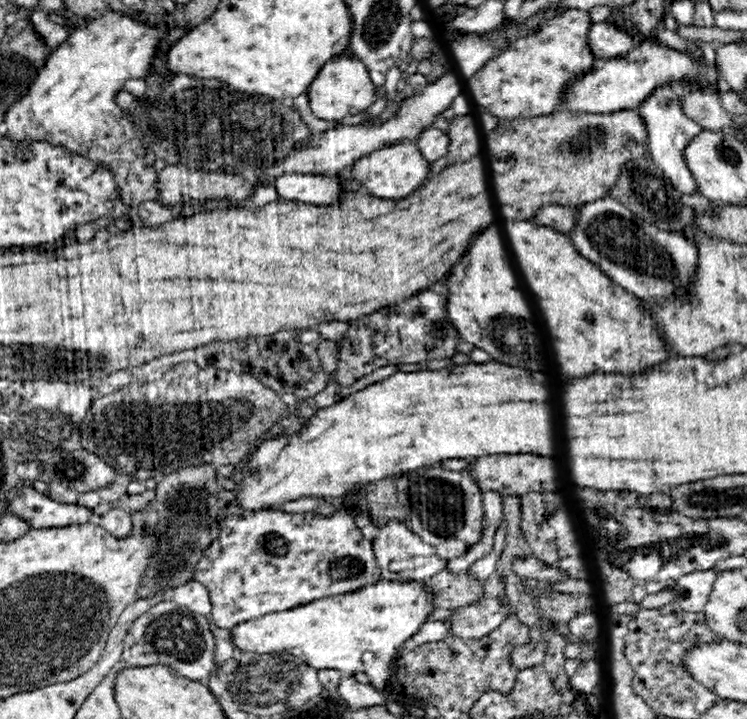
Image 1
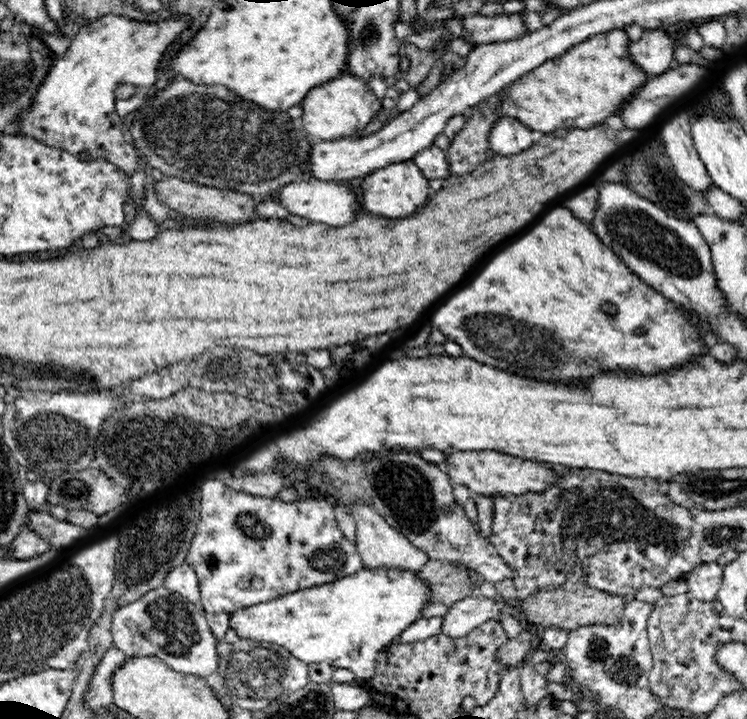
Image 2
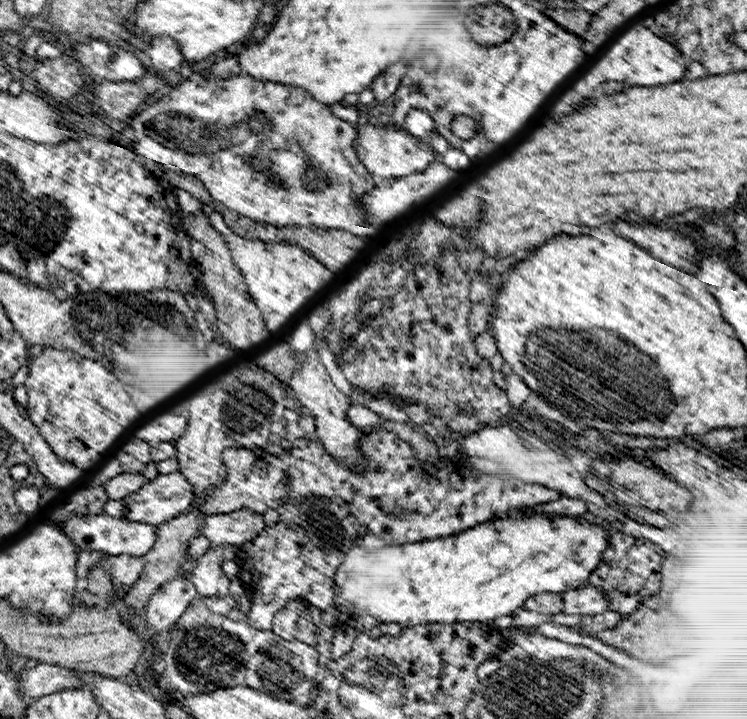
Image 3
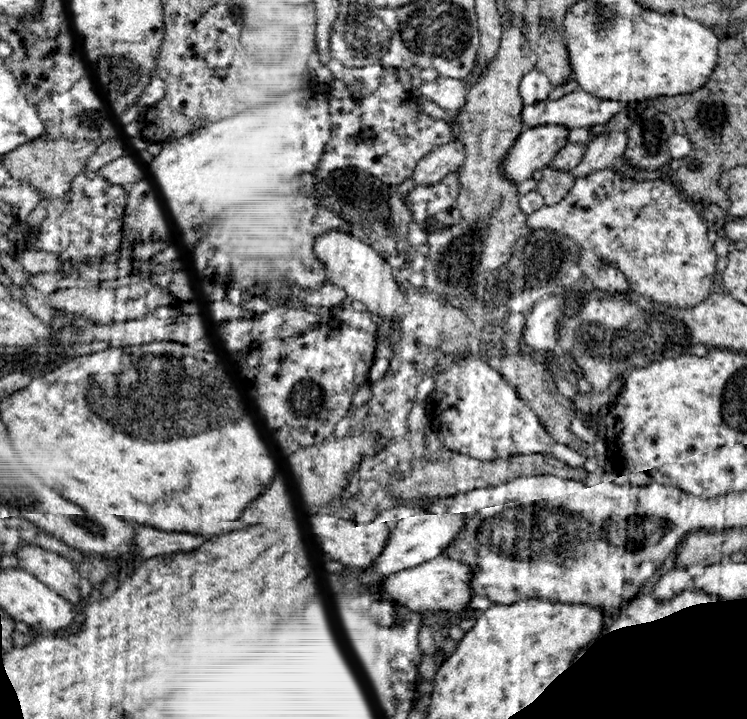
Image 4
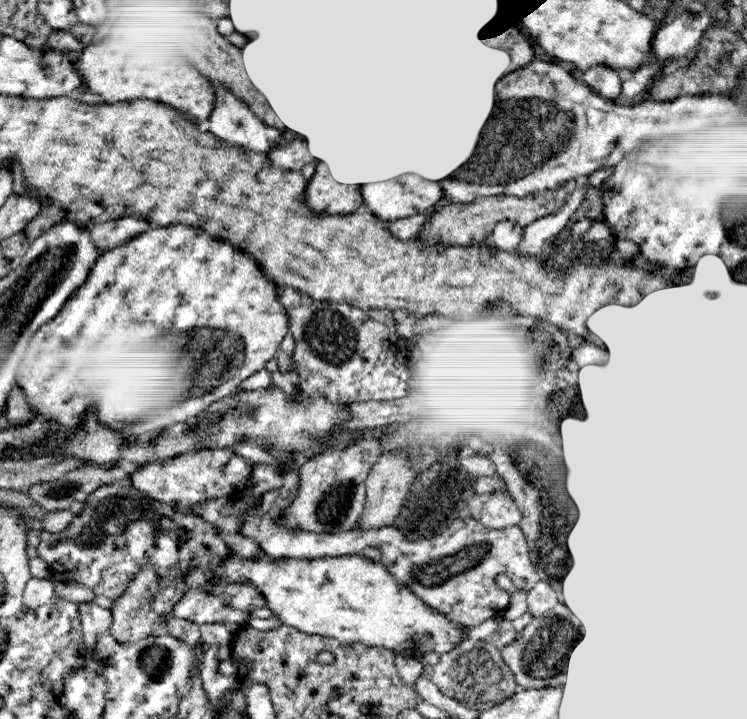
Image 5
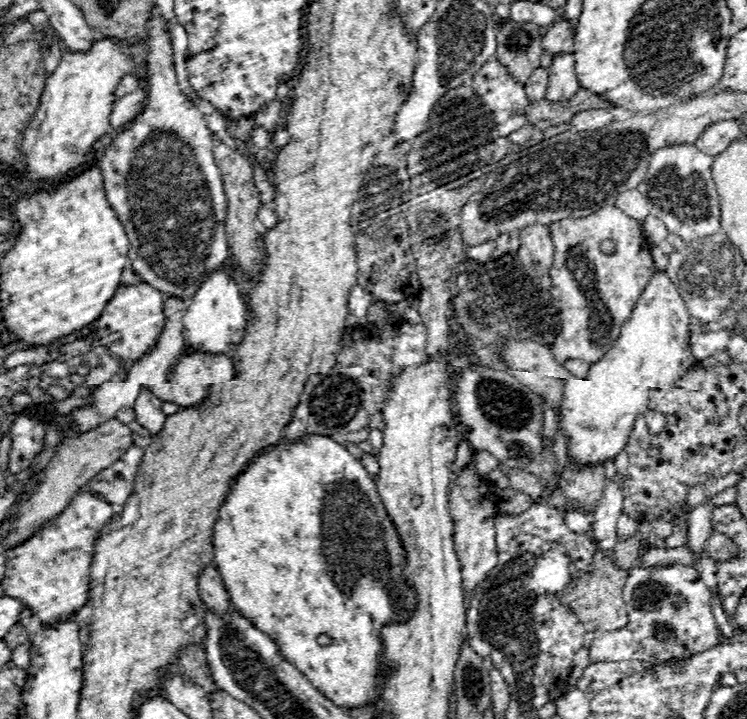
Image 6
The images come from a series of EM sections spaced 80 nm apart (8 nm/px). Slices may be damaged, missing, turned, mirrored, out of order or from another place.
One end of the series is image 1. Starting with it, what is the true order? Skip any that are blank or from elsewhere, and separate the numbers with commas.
1, 2, 6, 5, 4, 3

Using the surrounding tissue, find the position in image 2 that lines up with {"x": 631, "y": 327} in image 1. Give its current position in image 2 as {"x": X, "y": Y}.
{"x": 646, "y": 318}

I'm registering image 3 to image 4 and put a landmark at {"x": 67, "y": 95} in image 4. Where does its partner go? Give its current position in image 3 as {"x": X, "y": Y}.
{"x": 608, "y": 692}

